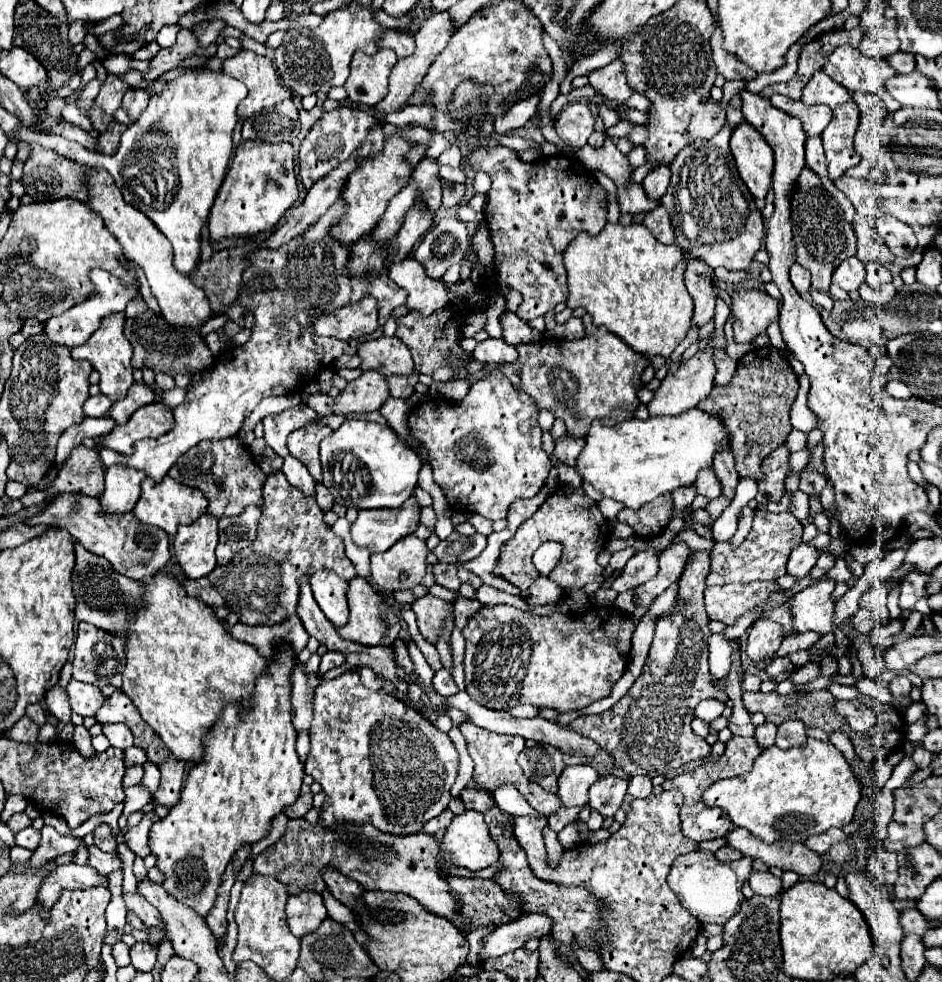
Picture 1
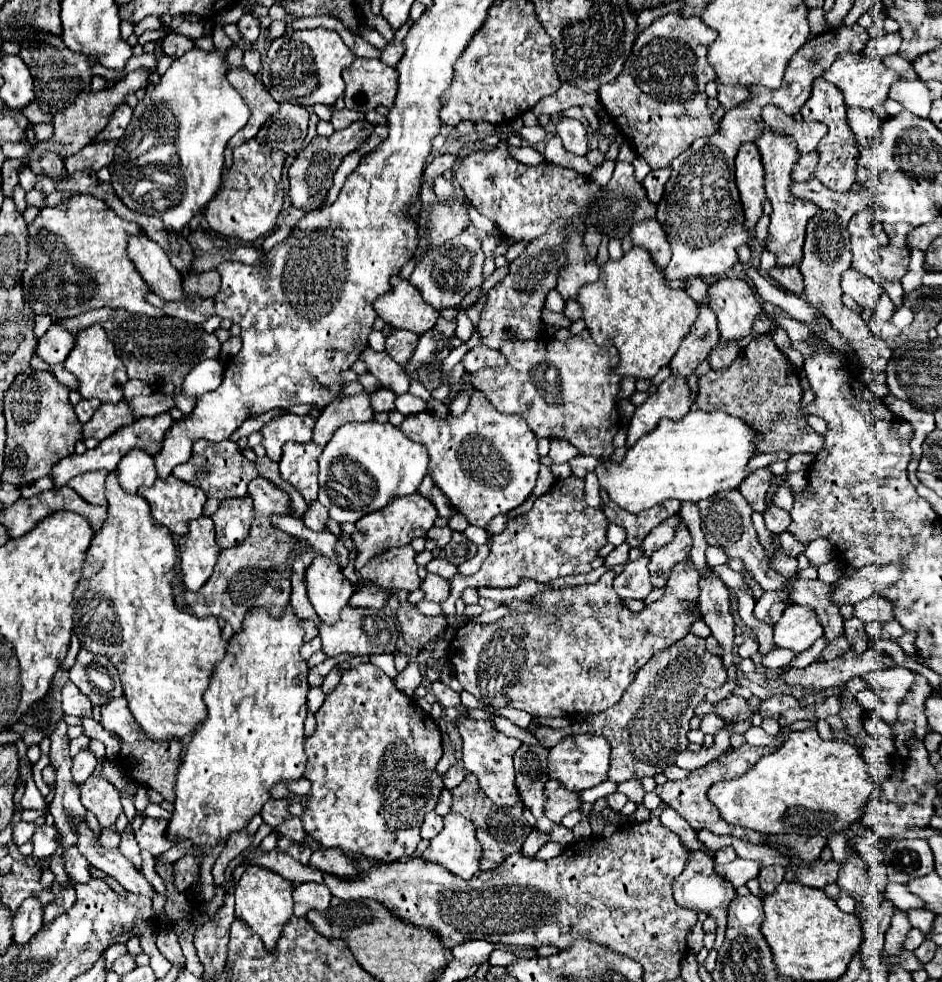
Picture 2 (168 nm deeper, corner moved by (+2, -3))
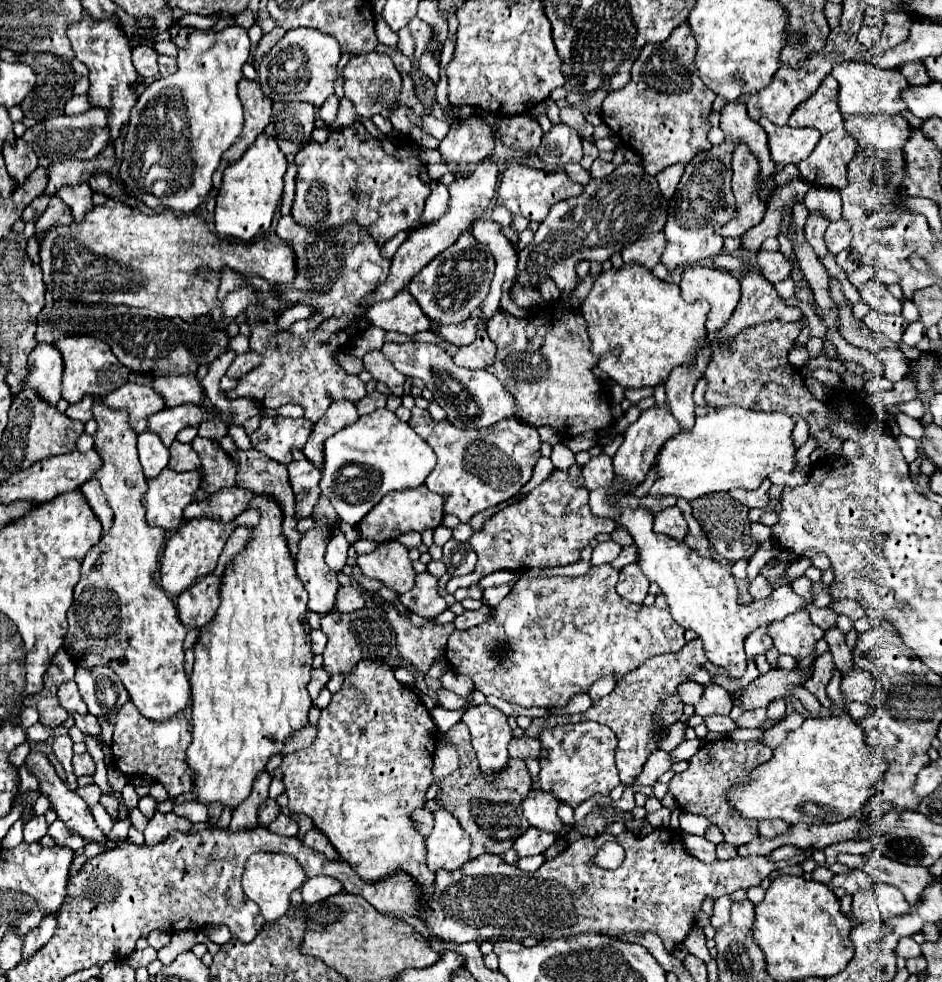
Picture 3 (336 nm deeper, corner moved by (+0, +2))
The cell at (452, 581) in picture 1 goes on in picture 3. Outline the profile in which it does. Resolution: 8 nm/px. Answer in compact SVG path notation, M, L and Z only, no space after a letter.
M423 572L417 576L415 586L399 596L401 604L407 606L411 612L423 616L423 618L435 618L441 614L447 604L439 594L439 584L437 578L433 578L429 572Z

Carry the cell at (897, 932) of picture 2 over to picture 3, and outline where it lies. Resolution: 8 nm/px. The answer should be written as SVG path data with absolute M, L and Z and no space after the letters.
M873 884L873 894L877 898L877 908L879 908L879 918L883 922L889 922L891 918L901 916L903 912L909 912L909 904L905 896L887 884Z

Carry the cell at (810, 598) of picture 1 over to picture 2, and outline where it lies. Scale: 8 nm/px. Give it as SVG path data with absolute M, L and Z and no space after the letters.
M789 605L781 619L775 623L773 643L781 649L791 649L801 653L809 649L823 635L823 627L817 621L817 615L807 605Z

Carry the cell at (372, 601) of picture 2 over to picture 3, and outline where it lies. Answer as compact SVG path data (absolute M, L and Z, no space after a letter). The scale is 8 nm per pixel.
M341 586L339 588L339 600L335 610L337 612L355 612L365 606L365 596L363 590L357 586Z

